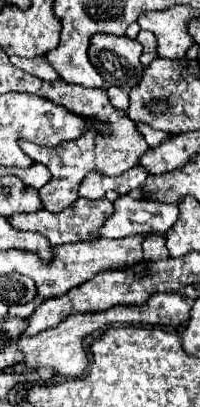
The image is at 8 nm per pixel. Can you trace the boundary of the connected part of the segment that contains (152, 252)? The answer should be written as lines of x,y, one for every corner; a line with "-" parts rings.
145,236
143,240
143,254
147,262
157,262
163,258
169,258
169,252
165,248
165,236

